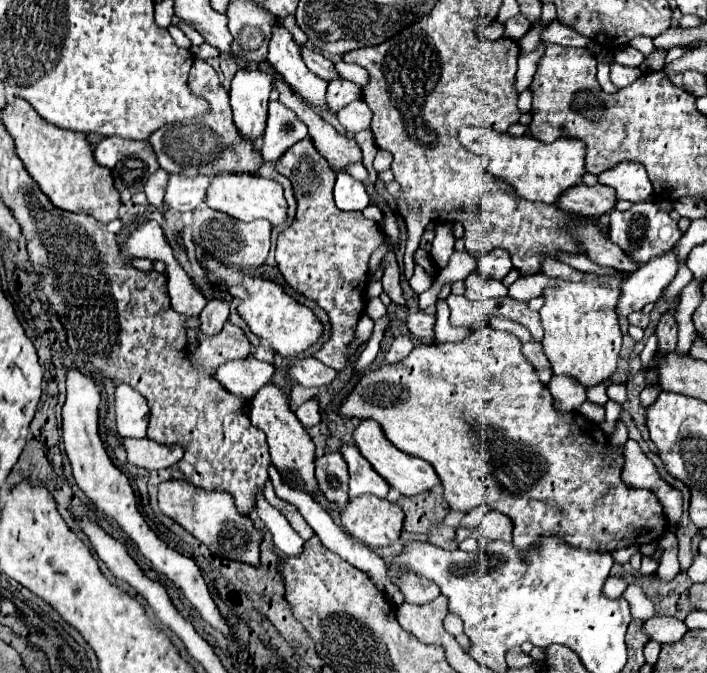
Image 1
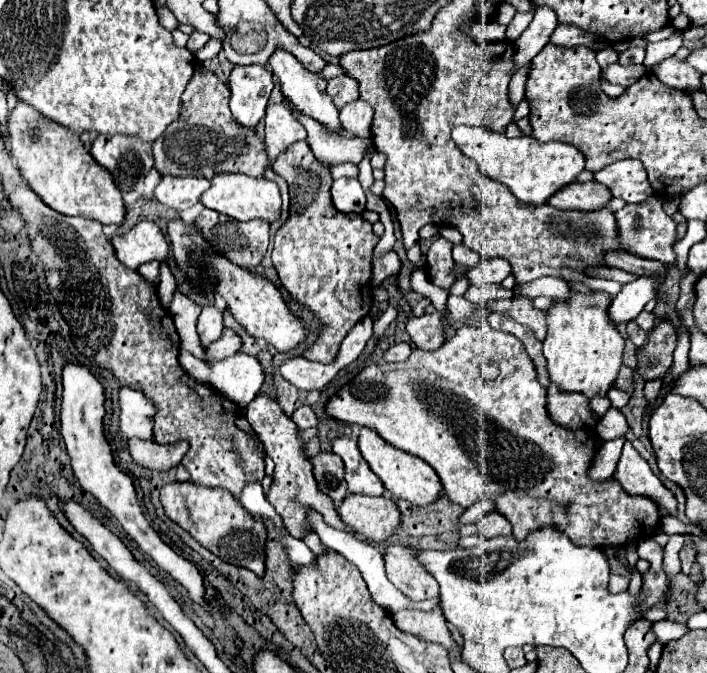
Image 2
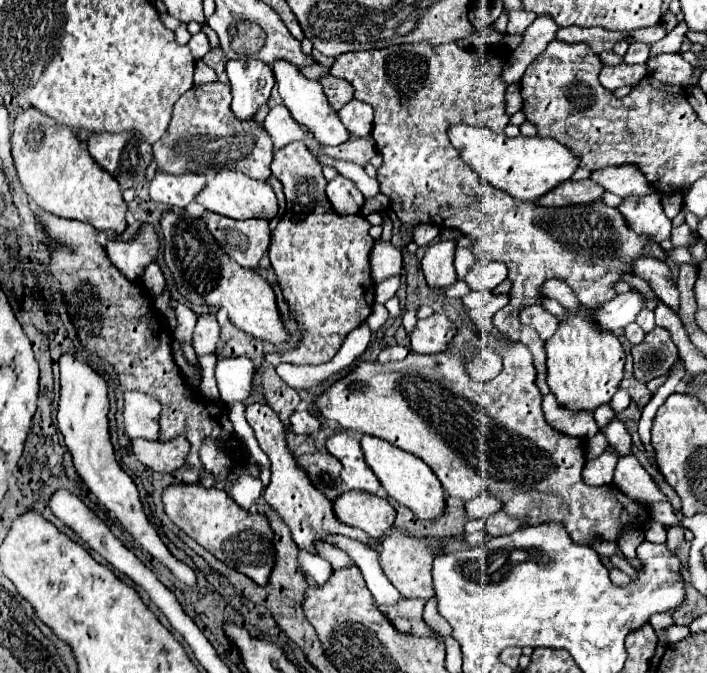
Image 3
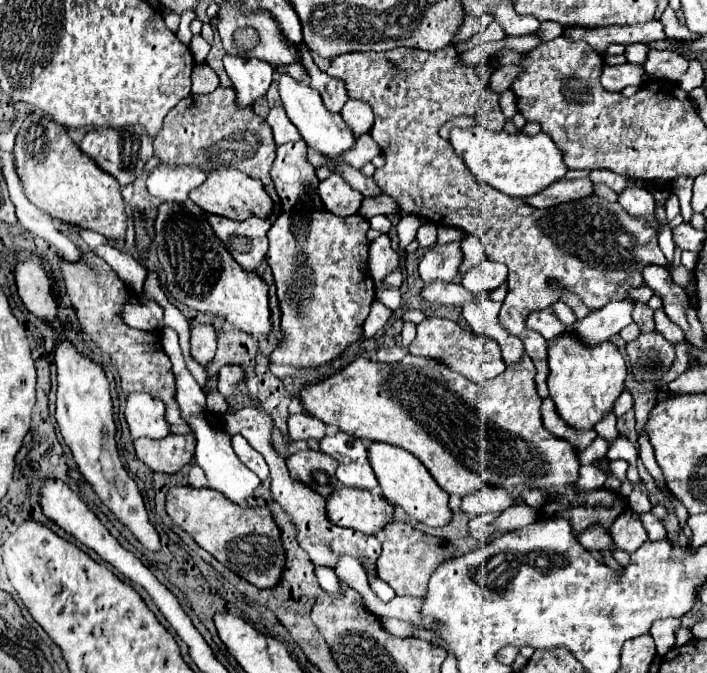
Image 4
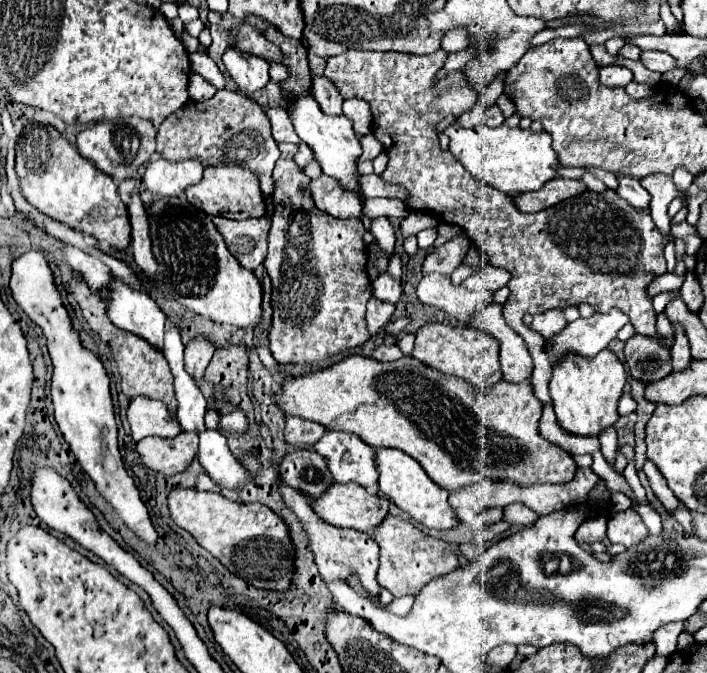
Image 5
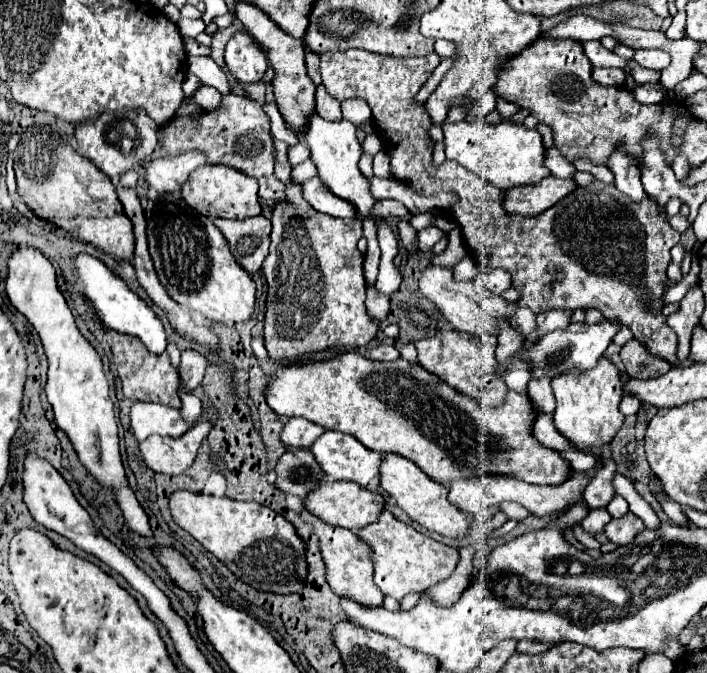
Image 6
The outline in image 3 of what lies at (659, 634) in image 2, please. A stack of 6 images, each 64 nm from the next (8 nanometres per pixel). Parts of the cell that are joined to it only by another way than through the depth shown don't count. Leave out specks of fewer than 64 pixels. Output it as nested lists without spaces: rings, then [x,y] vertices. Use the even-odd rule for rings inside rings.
[[[670,626],[668,630],[666,630],[666,636],[670,638],[670,642],[680,642],[680,640],[684,640],[686,636],[690,634],[690,628],[688,626]]]

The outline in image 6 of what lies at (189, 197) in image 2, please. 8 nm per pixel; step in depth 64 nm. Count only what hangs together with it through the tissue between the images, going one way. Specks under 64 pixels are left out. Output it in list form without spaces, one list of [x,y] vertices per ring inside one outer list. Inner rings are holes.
[[[190,150],[180,156],[162,156],[154,158],[146,168],[146,184],[148,188],[164,194],[178,192],[188,180],[190,172],[206,162],[206,154],[200,150]]]

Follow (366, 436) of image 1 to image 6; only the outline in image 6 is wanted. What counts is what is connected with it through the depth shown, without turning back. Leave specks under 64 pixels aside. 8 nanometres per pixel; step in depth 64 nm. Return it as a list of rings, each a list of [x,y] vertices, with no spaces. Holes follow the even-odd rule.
[[[386,454],[380,466],[380,480],[382,488],[396,500],[396,504],[424,528],[448,538],[464,538],[470,532],[472,522],[468,524],[466,514],[448,502],[448,488],[440,482],[430,480],[430,476],[426,476],[414,462],[408,462],[396,454]]]

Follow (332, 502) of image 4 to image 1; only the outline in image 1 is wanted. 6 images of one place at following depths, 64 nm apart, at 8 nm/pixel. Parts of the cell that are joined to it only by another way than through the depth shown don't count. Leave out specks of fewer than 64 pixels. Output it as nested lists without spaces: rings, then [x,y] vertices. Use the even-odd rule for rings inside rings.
[[[364,494],[364,496],[350,498],[348,506],[340,512],[340,520],[342,520],[342,528],[350,536],[354,536],[356,540],[364,542],[370,548],[378,548],[378,546],[388,546],[388,544],[392,544],[392,542],[396,542],[400,538],[402,524],[404,524],[404,512],[394,502]]]

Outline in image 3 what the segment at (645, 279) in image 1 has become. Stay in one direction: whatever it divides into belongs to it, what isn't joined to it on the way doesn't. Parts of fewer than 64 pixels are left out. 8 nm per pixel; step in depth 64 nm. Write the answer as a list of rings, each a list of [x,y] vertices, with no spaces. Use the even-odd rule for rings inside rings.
[[[638,292],[618,294],[614,300],[602,304],[594,314],[592,320],[598,324],[602,332],[616,332],[626,324],[634,322],[636,312],[644,306],[644,298]]]

